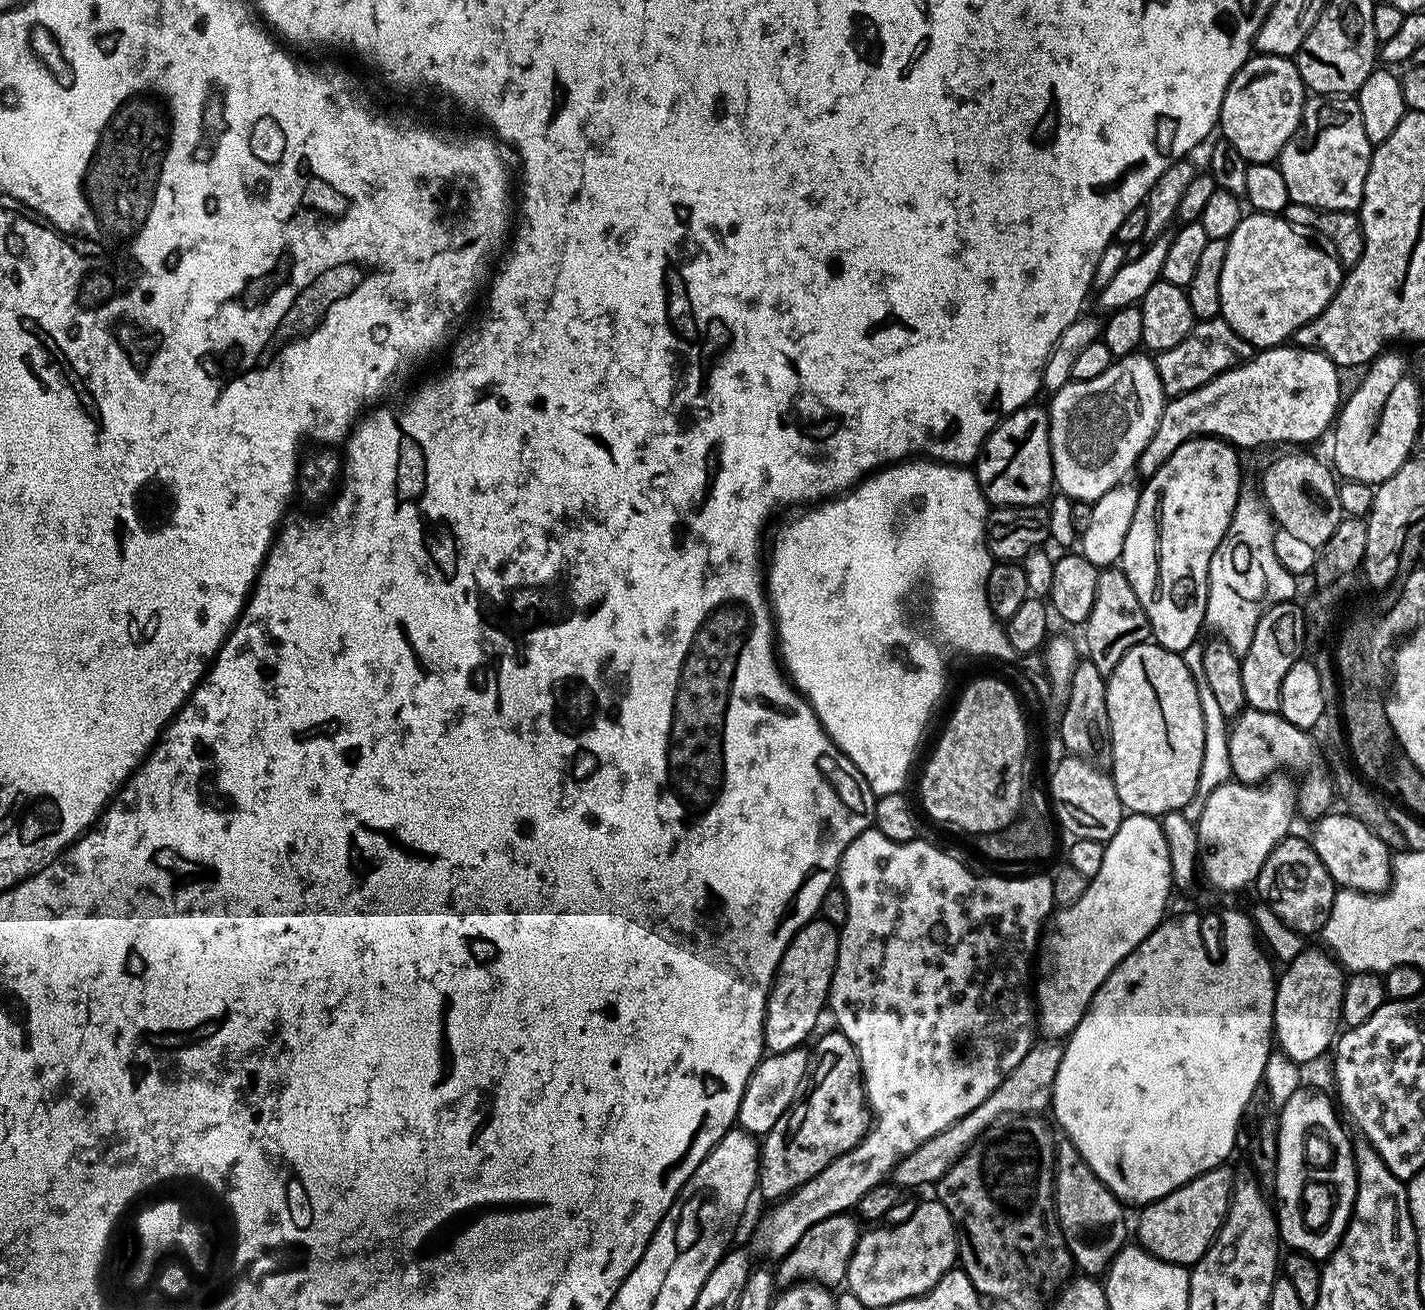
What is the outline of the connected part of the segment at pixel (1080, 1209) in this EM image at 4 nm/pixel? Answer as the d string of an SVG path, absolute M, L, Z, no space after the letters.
M1067 1142L1057 1143L1056 1146L1056 1179L1054 1181L1054 1195L1056 1198L1056 1222L1060 1226L1060 1233L1064 1235L1064 1246L1071 1252L1075 1267L1083 1275L1100 1278L1108 1271L1108 1265L1126 1246L1124 1240L1130 1236L1130 1220L1124 1217L1125 1205L1106 1185L1086 1166L1086 1158L1078 1154L1078 1150Z

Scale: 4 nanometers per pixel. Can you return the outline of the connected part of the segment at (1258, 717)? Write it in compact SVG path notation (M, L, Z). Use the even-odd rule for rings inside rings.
M1245 707L1239 716L1231 721L1228 741L1230 742L1230 766L1232 767L1233 777L1241 784L1261 785L1275 777L1283 768L1289 768L1292 772L1301 772L1304 777L1298 780L1298 812L1304 815L1308 822L1315 822L1322 816L1328 815L1333 807L1334 800L1334 781L1326 763L1324 756L1320 753L1320 748L1316 745L1316 740L1312 737L1311 731L1294 726L1286 722L1286 718L1279 712L1263 712Z

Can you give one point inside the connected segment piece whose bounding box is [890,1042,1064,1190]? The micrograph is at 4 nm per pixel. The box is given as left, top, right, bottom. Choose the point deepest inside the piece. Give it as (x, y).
(1027, 1091)

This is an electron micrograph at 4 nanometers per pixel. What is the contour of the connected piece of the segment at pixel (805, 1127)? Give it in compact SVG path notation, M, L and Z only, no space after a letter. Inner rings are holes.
M838 1030L831 1031L824 1033L821 1031L815 1037L816 1045L811 1045L810 1048L812 1057L808 1075L797 1091L796 1100L788 1107L786 1114L782 1114L778 1122L774 1122L774 1126L768 1131L767 1136L763 1137L760 1144L758 1192L759 1195L762 1194L766 1199L772 1200L768 1202L779 1202L785 1196L791 1196L797 1188L801 1188L803 1184L822 1174L822 1170L826 1170L830 1162L834 1162L839 1156L854 1150L854 1146L861 1144L868 1129L872 1127L874 1117L864 1093L864 1079L860 1069L858 1050L854 1050L846 1034Z

